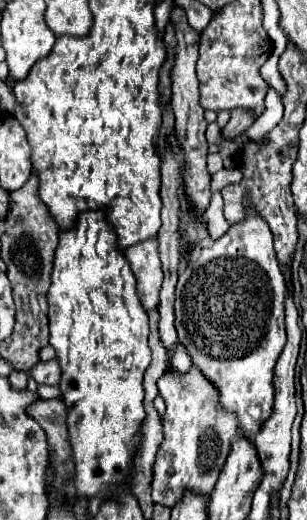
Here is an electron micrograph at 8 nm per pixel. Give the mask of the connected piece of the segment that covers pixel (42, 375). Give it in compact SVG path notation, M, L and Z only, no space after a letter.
M57 358L49 360L49 362L39 362L29 370L29 376L37 382L37 384L49 384L49 386L57 386L59 384L59 362Z

